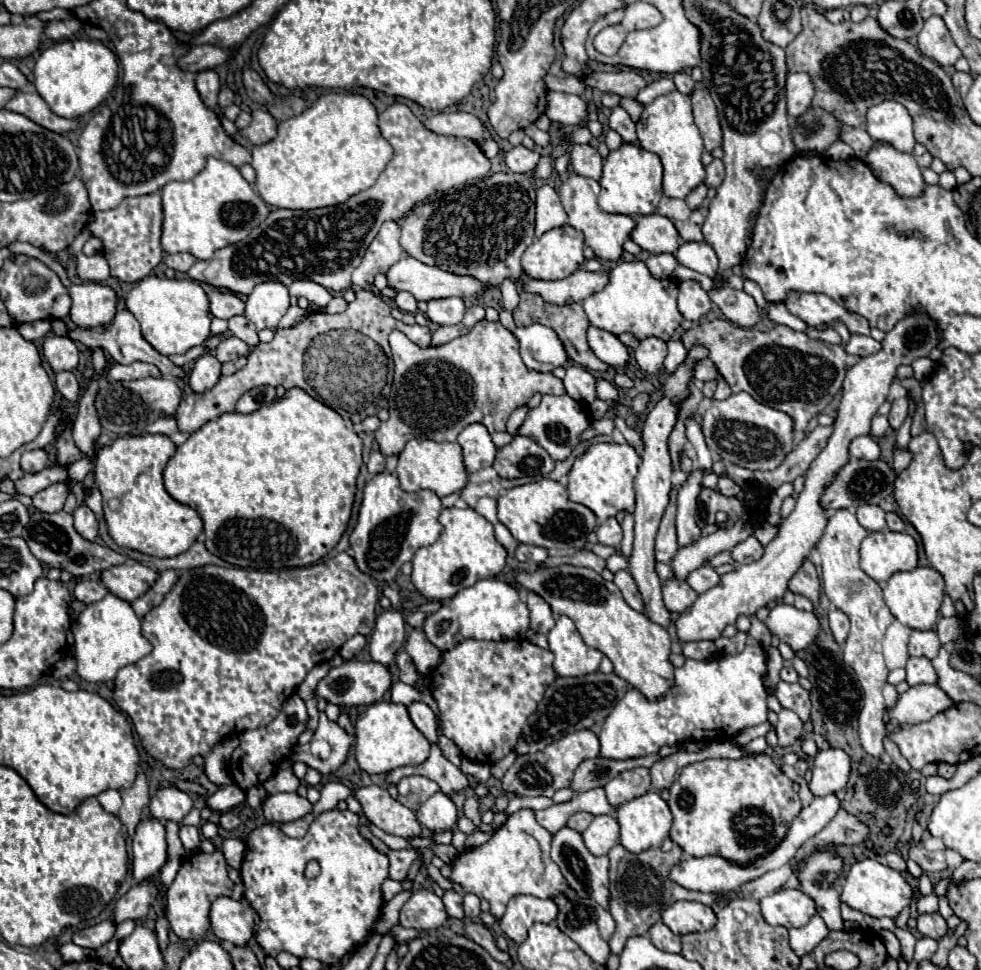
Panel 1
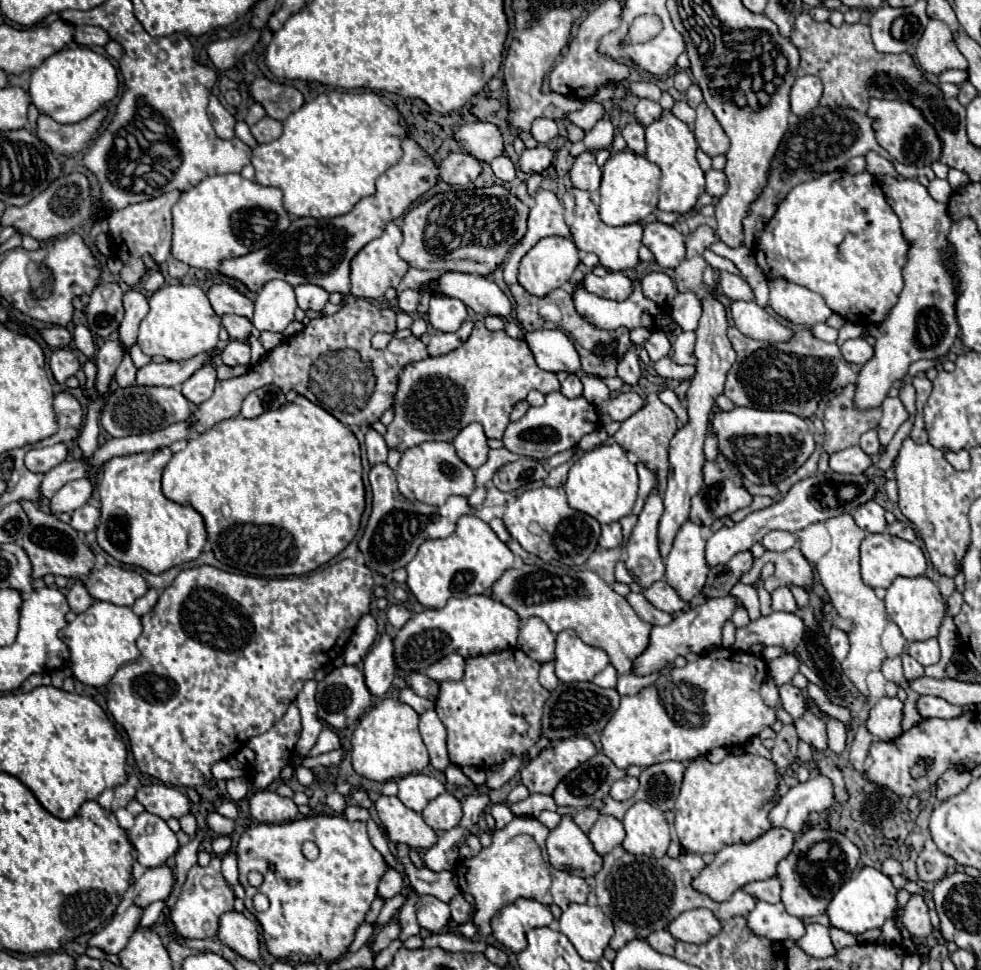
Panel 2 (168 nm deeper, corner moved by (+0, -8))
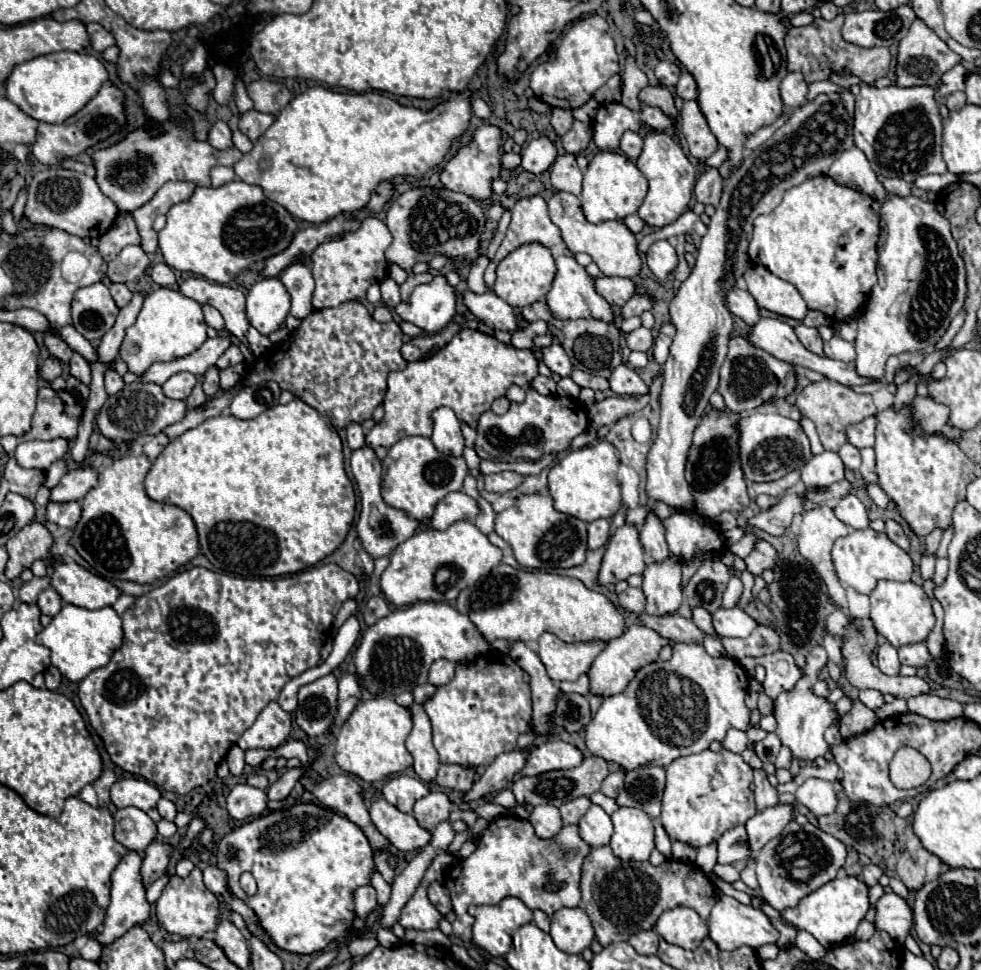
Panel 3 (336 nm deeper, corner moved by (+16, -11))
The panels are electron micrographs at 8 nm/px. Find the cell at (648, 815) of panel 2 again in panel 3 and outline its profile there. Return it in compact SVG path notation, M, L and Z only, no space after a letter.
M618 808L612 814L612 822L614 836L610 848L614 854L624 862L648 860L654 850L652 818L640 808Z

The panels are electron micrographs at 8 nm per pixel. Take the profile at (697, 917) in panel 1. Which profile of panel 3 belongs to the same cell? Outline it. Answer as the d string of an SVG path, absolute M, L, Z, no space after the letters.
M678 906L658 918L656 932L670 944L694 950L708 936L708 926L692 908Z

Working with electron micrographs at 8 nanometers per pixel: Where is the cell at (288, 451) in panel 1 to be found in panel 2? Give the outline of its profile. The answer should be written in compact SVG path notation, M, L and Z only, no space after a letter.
M298 395L292 403L286 403L284 407L274 409L274 411L266 411L264 415L260 415L256 419L244 419L244 417L226 419L226 421L214 425L212 429L208 429L204 435L192 437L188 441L186 449L178 451L166 465L164 475L162 475L162 491L170 501L180 503L180 505L190 505L204 517L208 541L210 541L212 551L220 563L224 563L240 573L248 573L248 575L256 575L256 577L302 575L302 573L310 573L310 571L318 569L320 565L324 565L332 557L336 557L354 539L354 535L360 527L360 517L364 511L360 445L358 445L358 439L354 437L354 433L346 425L342 425L336 417L332 417L322 407L310 403L306 397Z

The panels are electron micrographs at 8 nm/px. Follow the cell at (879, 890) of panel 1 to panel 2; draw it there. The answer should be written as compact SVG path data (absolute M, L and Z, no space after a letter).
M862 867L850 881L846 881L840 887L840 891L834 895L832 903L828 905L826 915L830 917L830 923L834 927L858 935L868 929L882 927L882 923L886 919L894 917L896 909L898 909L898 889L892 885L890 877L878 869Z

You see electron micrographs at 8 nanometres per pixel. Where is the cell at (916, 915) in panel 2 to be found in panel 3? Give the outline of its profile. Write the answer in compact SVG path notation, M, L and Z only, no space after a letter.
M894 892L884 894L876 902L874 926L878 930L888 932L898 944L904 944L904 938L908 936L908 932L912 928L912 910L906 904L906 900L902 900Z

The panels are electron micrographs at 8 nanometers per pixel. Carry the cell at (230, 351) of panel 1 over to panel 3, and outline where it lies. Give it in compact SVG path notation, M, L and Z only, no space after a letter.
M230 346L222 356L220 356L220 362L216 364L216 368L224 370L228 366L236 366L236 364L242 364L244 362L244 354L240 350L240 346Z

